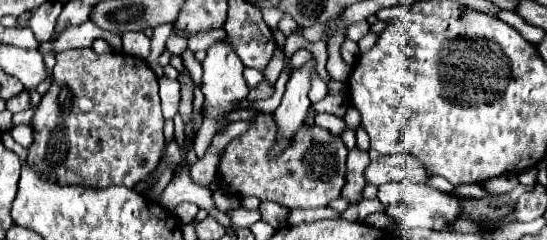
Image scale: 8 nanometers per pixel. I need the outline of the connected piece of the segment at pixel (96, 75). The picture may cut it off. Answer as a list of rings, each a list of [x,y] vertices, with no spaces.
[[[90,47],[70,49],[56,55],[52,79],[52,87],[34,109],[30,121],[34,141],[28,147],[28,167],[42,179],[84,187],[134,187],[158,165],[166,145],[162,131],[164,117],[160,111],[156,73],[144,59],[124,53],[98,55]]]

